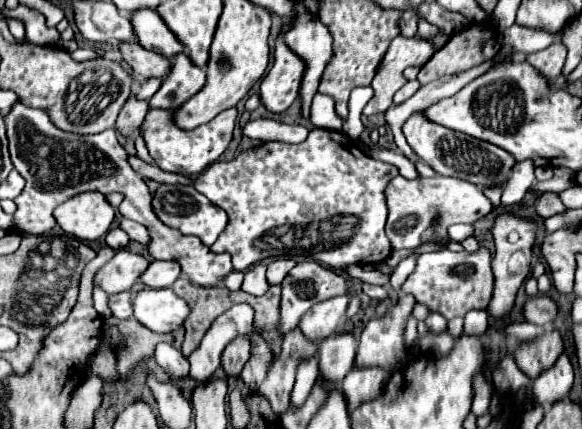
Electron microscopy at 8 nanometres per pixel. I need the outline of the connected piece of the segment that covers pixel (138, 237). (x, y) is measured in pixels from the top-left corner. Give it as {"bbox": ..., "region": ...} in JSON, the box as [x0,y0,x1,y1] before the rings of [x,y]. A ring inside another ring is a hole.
{"bbox":[119,219,149,245],"region":[[[121,219],[119,227],[123,227],[123,231],[129,235],[129,239],[133,239],[133,241],[137,241],[141,245],[147,245],[149,235],[147,235],[147,229],[143,225],[139,225],[135,221],[129,221],[129,219]]]}

